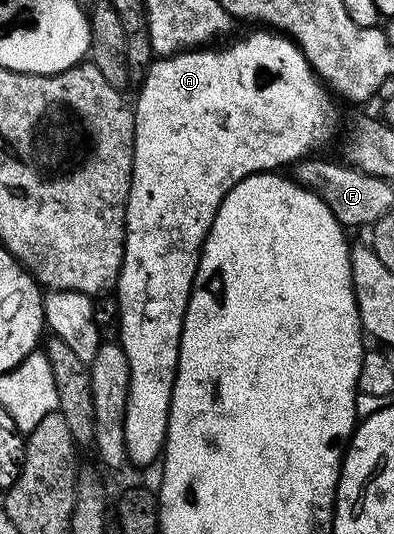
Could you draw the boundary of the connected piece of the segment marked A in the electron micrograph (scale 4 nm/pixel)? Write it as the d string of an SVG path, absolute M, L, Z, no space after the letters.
M273 29L257 30L261 31L253 31L250 35L245 35L242 39L227 44L226 47L194 49L181 51L178 55L154 58L140 80L140 83L142 82L141 92L137 95L137 103L135 99L133 112L133 176L131 177L129 200L125 206L125 256L115 288L115 296L118 299L117 316L120 319L119 342L123 353L127 353L127 365L131 365L131 381L123 417L125 458L138 469L149 464L156 464L165 450L171 393L175 385L175 373L179 361L179 341L185 320L185 307L189 304L189 294L193 288L195 273L201 260L201 250L205 244L207 233L215 221L215 213L219 209L219 205L224 201L227 192L247 176L273 173L278 169L288 168L298 159L306 158L310 152L320 152L317 151L320 147L325 147L332 141L333 129L337 125L337 107L333 104L334 96L323 86L317 74L313 72L313 66L309 64L307 57L298 49L296 43L288 35L278 33Z

